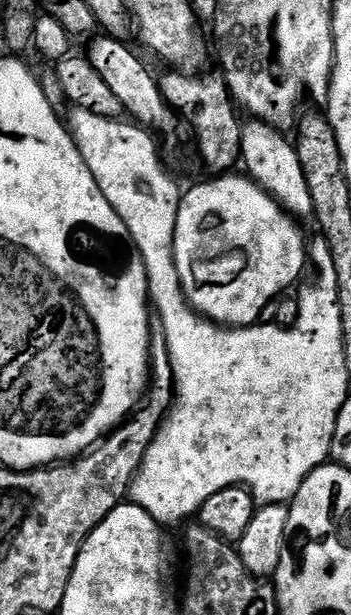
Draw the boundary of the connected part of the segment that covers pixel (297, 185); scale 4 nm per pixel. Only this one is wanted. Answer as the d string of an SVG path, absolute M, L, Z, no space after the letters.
M248 120L242 126L242 148L240 157L242 166L245 166L247 177L251 178L257 186L264 189L283 210L293 216L306 216L312 214L312 201L310 200L310 188L306 188L306 176L302 172L302 164L298 160L298 152L291 141L284 139L285 135L275 126L267 126L264 122Z

